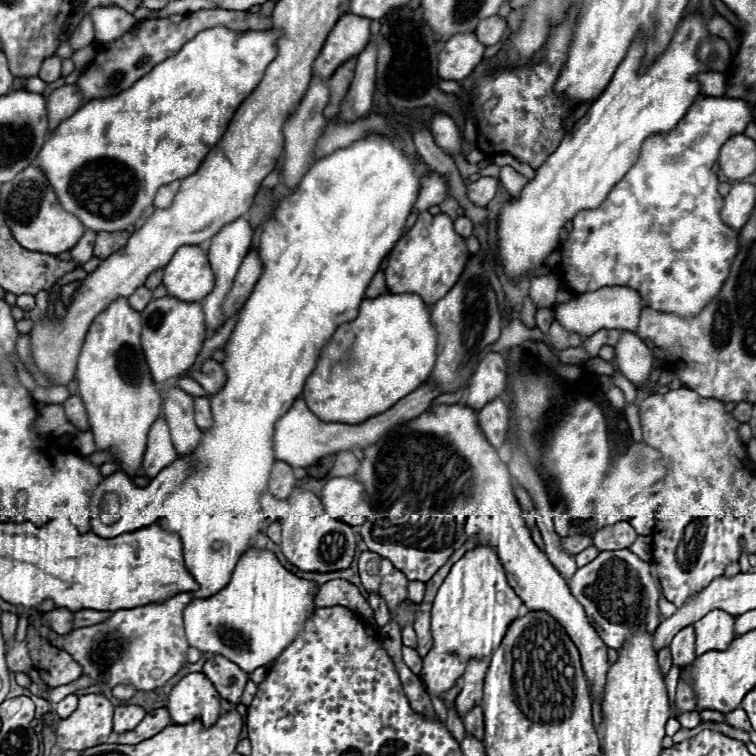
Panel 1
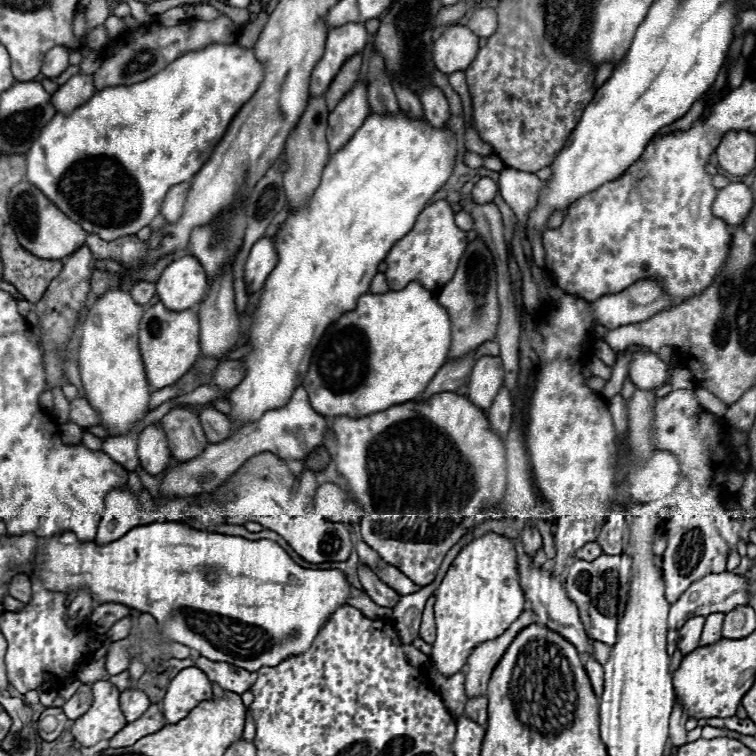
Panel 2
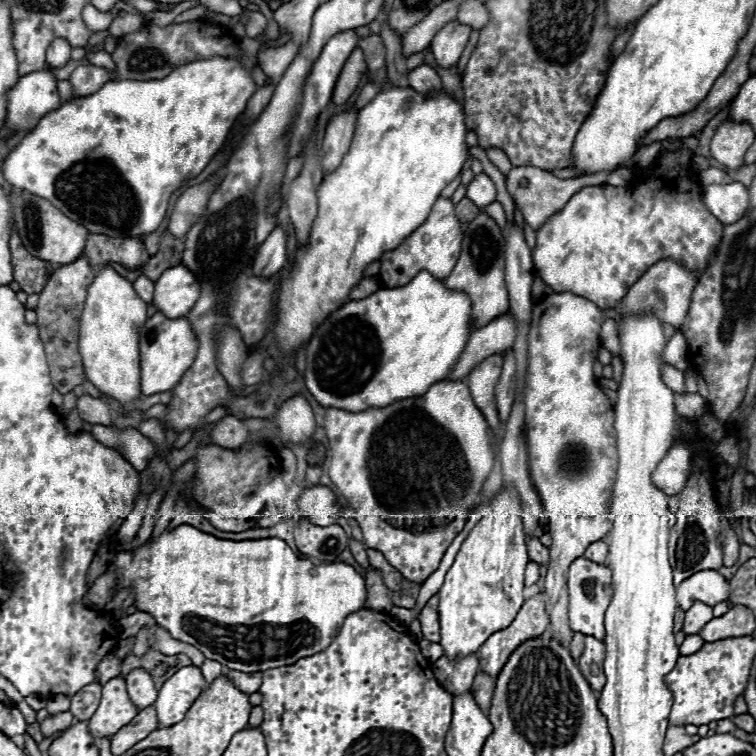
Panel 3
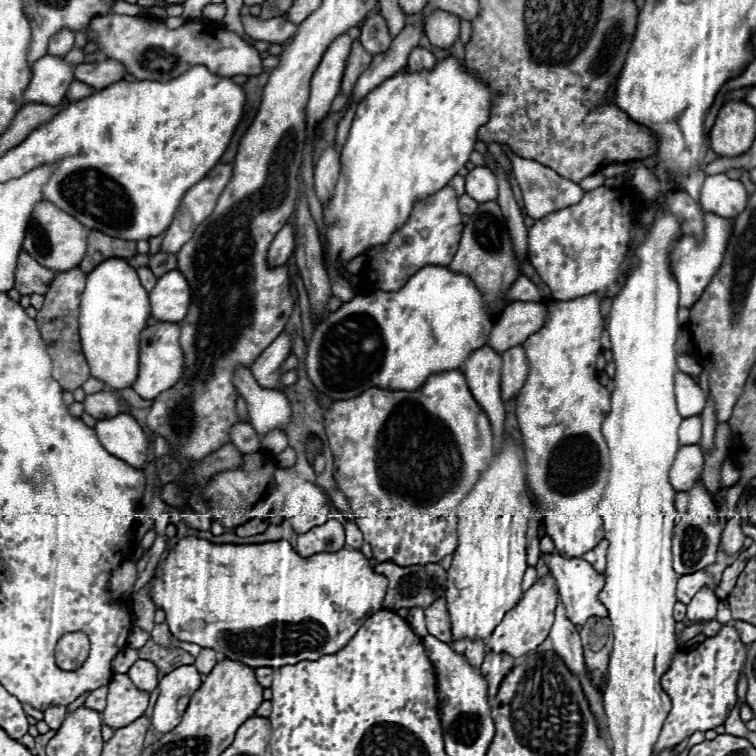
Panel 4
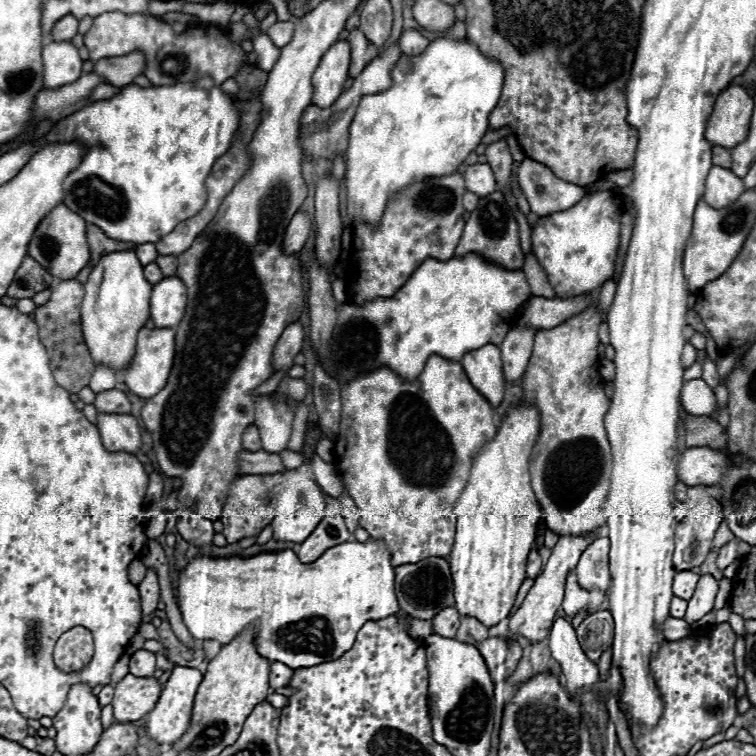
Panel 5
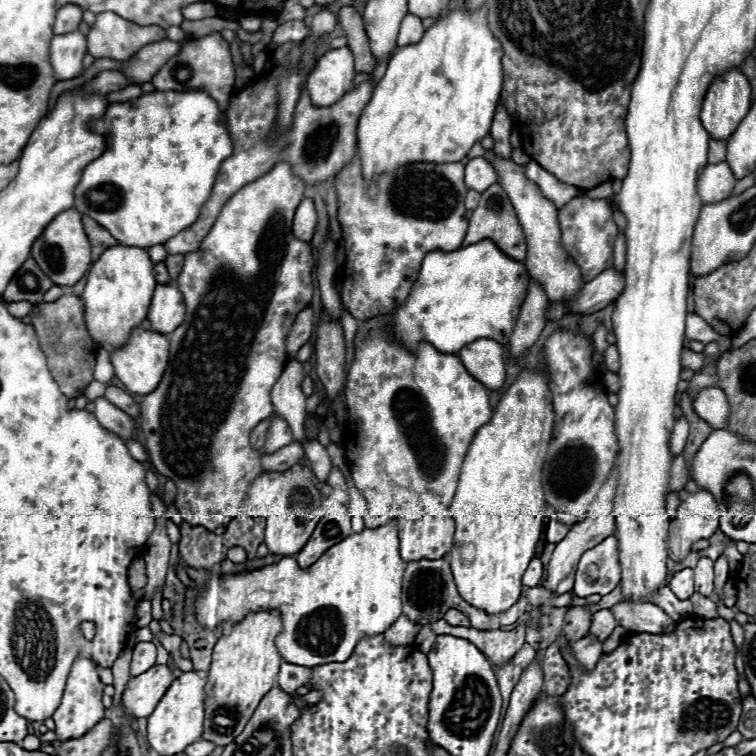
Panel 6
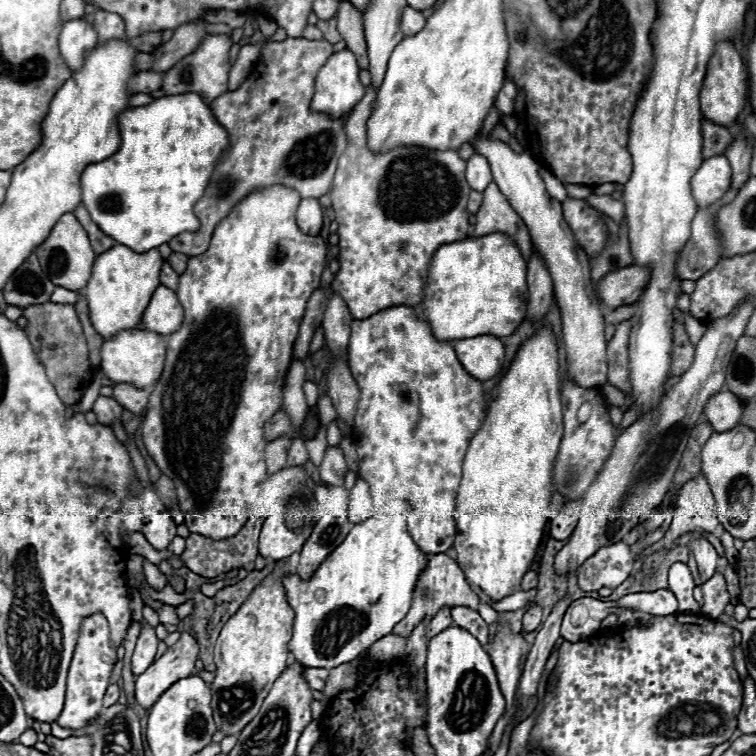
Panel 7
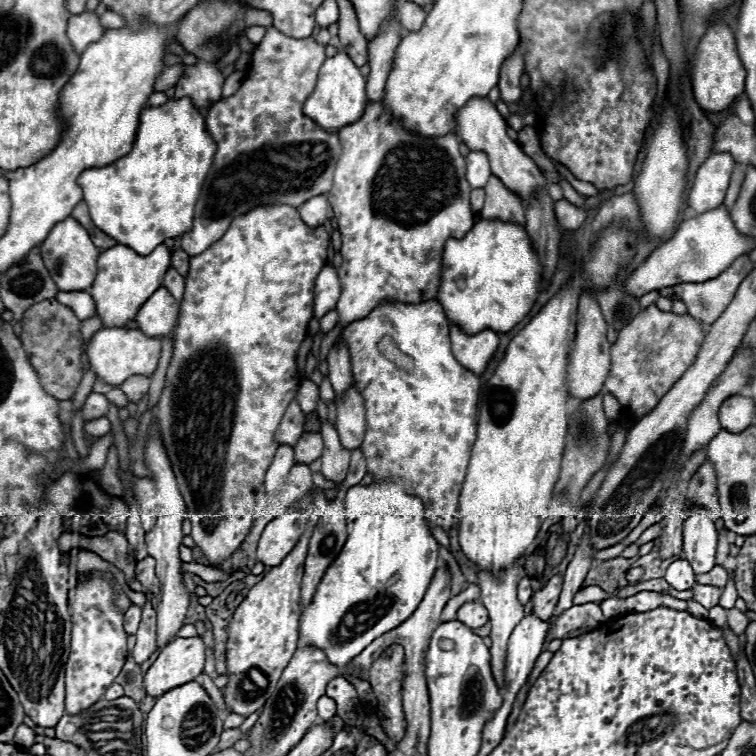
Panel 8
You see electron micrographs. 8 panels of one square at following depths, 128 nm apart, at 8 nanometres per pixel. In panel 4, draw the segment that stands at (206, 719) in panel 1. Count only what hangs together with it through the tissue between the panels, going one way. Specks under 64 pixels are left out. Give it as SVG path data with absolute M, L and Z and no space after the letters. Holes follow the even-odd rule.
M180 666L160 680L160 692L152 714L152 726L160 734L166 734L176 724L180 724L182 714L188 708L188 702L192 694L200 688L200 684L202 676L196 670L196 666Z

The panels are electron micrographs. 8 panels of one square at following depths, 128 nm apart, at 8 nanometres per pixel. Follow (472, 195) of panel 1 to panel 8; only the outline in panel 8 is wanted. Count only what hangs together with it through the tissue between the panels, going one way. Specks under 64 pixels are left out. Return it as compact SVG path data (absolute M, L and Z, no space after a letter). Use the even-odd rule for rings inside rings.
M470 152L470 154L466 156L466 164L468 164L466 178L468 178L470 186L472 186L472 188L484 188L484 184L486 184L488 178L492 176L486 154L482 154L482 152Z

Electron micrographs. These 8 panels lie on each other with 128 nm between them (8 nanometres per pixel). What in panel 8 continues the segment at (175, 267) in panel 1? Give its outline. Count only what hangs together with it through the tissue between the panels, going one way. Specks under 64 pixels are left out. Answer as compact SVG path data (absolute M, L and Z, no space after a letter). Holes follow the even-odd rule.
M158 288L138 310L138 328L152 338L166 336L178 322L178 310L178 300L166 288Z

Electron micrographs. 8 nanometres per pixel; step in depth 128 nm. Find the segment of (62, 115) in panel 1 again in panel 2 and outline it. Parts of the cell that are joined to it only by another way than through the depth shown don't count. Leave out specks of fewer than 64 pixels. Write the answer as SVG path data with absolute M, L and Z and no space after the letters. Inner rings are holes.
M76 74L52 94L52 104L54 104L56 112L68 114L74 108L82 106L86 100L90 100L94 96L94 92L96 90L94 90L94 84L92 84L92 76Z

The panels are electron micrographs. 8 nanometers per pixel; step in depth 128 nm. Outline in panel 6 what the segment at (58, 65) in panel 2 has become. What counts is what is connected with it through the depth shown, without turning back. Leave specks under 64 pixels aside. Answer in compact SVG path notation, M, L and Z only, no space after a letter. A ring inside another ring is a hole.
M62 6L56 14L56 22L54 22L54 34L68 34L78 30L82 22L82 10L78 6Z

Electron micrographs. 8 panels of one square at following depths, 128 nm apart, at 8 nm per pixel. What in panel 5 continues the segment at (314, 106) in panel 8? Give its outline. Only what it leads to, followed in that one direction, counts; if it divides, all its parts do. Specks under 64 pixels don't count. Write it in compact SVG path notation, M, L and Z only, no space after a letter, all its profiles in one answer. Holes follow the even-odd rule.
M338 40L322 56L312 76L314 106L330 108L336 102L336 98L342 94L344 84L348 80L348 66L350 66L350 44L346 40Z

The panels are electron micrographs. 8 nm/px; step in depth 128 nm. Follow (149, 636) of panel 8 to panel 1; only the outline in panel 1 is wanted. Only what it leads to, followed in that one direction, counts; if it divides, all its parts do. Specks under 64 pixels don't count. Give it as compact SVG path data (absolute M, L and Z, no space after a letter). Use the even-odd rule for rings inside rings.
M120 704L114 710L114 734L124 734L130 732L132 728L136 728L142 718L146 716L146 712L140 706L128 706L128 704Z

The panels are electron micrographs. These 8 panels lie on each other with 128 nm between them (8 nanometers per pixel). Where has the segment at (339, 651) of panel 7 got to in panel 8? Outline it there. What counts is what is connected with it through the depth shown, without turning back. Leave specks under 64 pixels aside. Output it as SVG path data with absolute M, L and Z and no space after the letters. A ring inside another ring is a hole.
M394 492L390 498L380 500L378 506L372 506L372 512L368 508L368 512L352 522L352 530L344 548L324 572L312 602L304 606L300 616L300 644L322 650L328 662L342 670L370 642L394 630L408 616L412 616L436 572L436 560L438 542L432 538L428 526L424 524L422 500L404 492Z

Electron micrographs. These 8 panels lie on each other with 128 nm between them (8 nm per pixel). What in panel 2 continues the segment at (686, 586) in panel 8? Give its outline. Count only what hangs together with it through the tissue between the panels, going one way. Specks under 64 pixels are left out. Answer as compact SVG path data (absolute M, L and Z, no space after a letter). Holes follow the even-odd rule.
M720 572L720 574L708 574L702 580L698 580L696 584L692 584L676 604L672 604L670 608L670 616L668 616L668 630L678 630L684 626L686 620L690 620L692 616L708 616L714 612L722 612L728 614L730 610L738 608L738 606L748 606L750 604L750 596L748 596L748 580L740 574L732 574L732 572Z

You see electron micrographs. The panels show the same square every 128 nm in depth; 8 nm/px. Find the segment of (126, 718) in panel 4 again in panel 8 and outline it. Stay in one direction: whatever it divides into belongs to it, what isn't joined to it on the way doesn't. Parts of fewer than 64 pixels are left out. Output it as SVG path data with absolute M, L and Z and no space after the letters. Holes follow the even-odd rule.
M198 636L174 638L162 648L156 662L144 674L142 686L146 696L158 698L170 688L192 682L204 668L206 646Z

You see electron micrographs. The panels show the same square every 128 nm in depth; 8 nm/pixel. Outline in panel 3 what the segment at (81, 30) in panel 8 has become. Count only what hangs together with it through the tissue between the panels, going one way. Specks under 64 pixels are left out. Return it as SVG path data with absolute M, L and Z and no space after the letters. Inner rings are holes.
M50 68L20 78L18 84L8 90L6 96L8 110L4 126L16 138L30 134L48 112L60 108L62 104L56 90L56 78Z

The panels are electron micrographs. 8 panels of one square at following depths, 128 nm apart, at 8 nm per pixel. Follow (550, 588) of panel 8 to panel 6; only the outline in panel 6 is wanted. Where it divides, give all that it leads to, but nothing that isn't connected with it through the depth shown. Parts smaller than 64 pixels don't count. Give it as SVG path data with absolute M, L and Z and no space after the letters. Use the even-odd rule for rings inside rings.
M438 620L430 628L436 634L452 634L452 636L472 640L492 660L494 666L504 666L522 648L524 636L526 636L526 624L518 626L512 632L504 632L504 630L480 632L480 630L466 628L466 626L450 626L444 620Z

